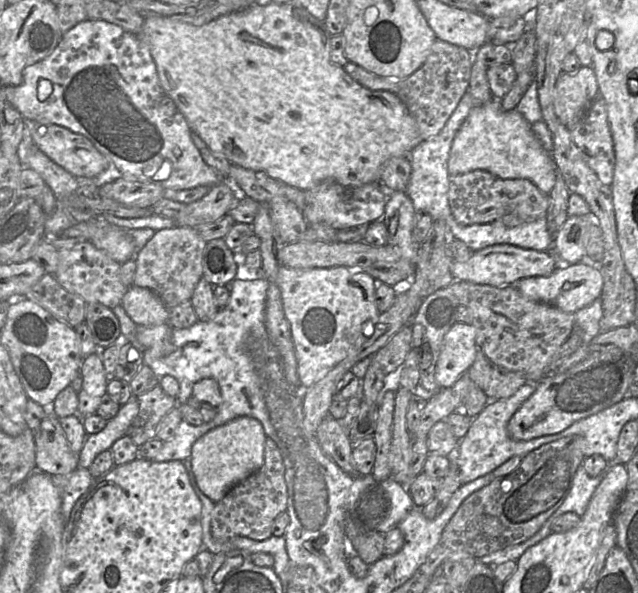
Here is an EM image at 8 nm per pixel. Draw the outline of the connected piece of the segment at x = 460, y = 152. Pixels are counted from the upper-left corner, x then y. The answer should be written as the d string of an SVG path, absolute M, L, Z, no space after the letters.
M500 100L474 105L459 131L449 154L448 172L451 176L473 170L484 170L502 179L527 179L544 194L552 191L558 169L554 158L532 130L532 125L516 109L505 111Z

